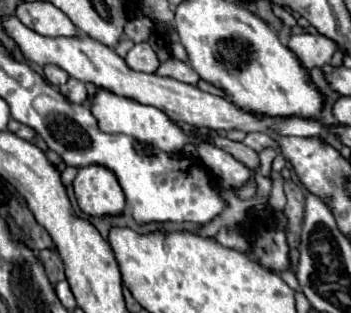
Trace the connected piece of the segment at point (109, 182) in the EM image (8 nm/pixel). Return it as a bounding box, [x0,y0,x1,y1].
[73,164,125,216]

